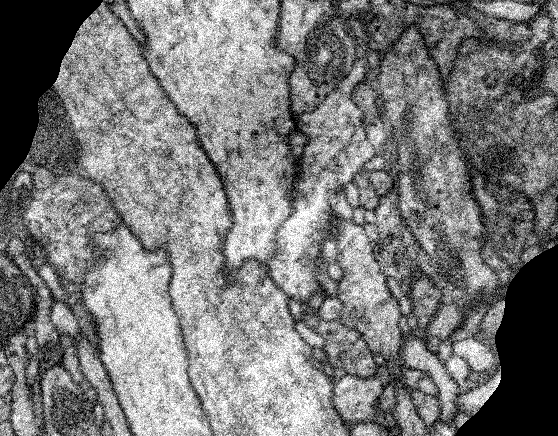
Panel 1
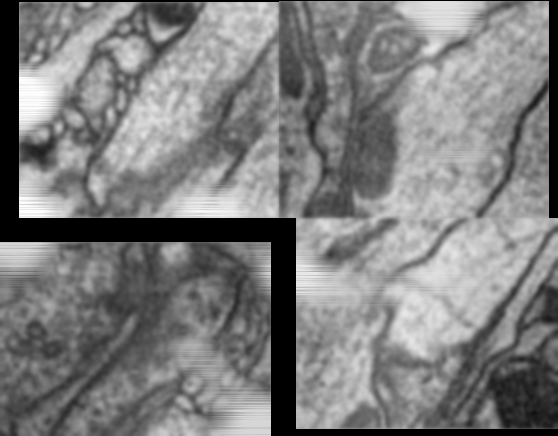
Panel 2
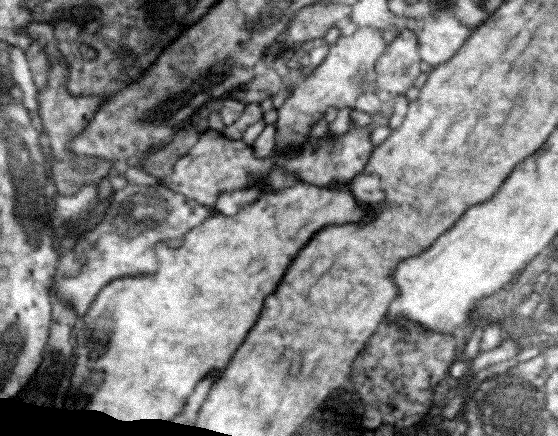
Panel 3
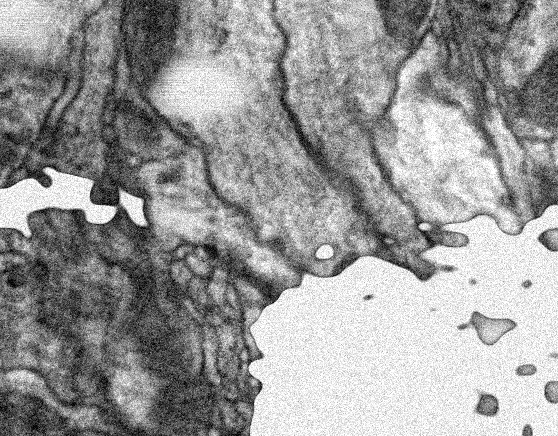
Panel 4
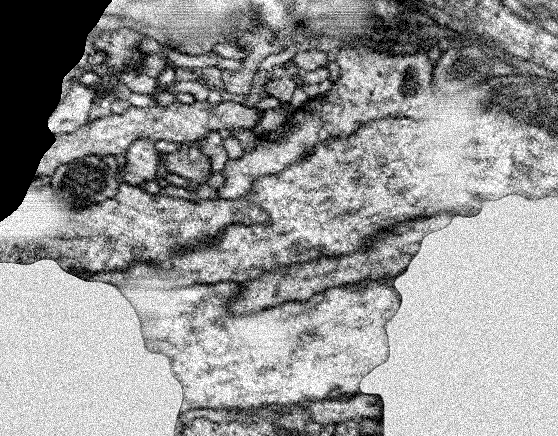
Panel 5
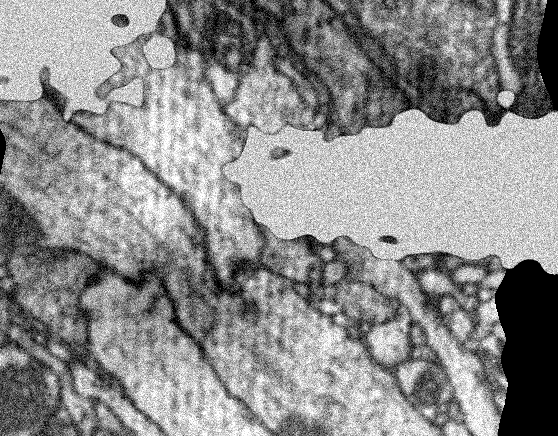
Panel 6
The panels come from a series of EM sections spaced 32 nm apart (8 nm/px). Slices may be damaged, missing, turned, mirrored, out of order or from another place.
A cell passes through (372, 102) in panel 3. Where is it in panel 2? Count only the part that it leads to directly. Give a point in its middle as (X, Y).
(74, 118)

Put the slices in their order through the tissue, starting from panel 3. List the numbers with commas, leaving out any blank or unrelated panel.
3, 1, 6, 2, 4, 5

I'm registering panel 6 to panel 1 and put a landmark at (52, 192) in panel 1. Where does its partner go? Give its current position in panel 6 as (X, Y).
(29, 272)

